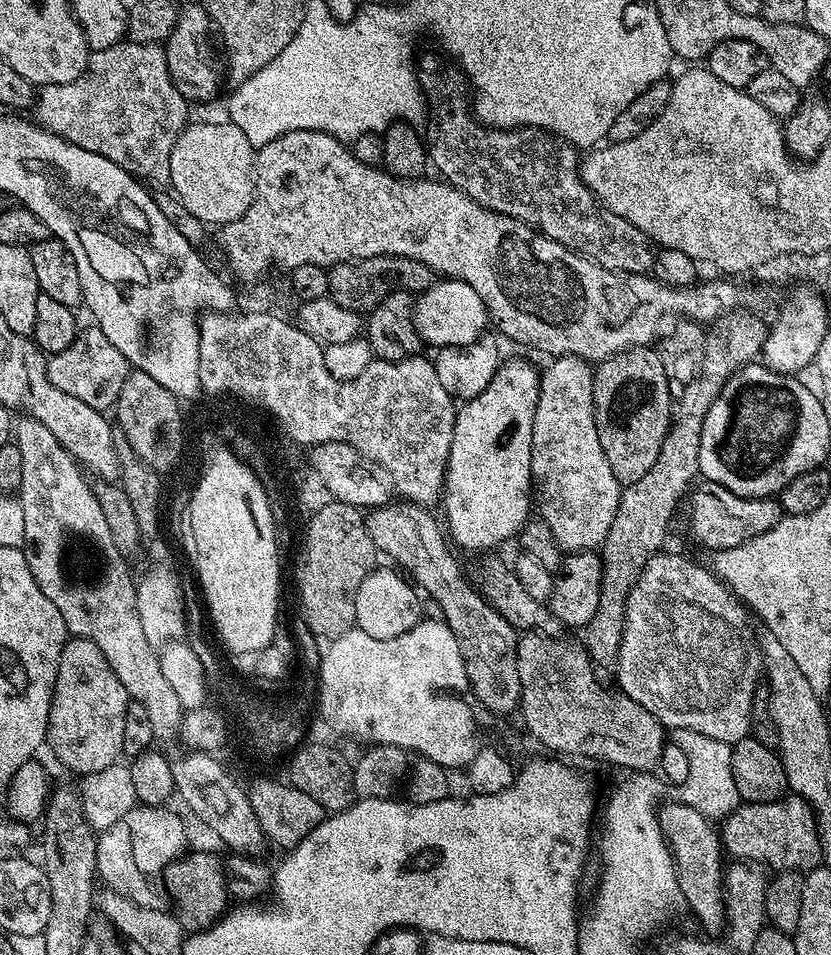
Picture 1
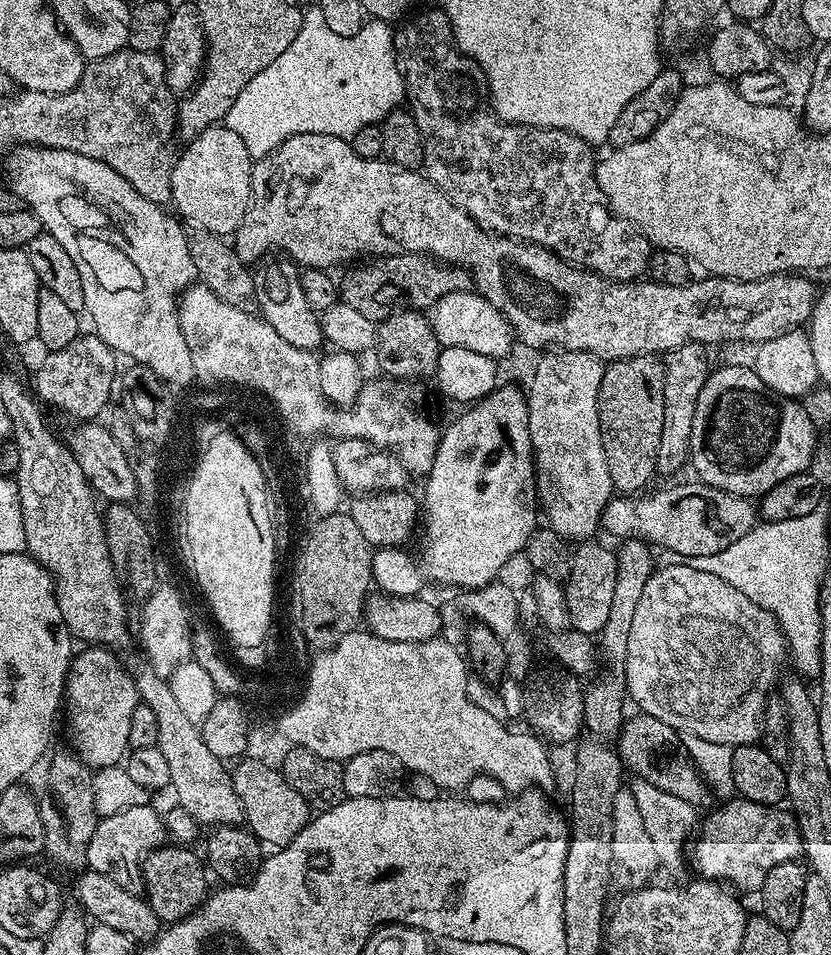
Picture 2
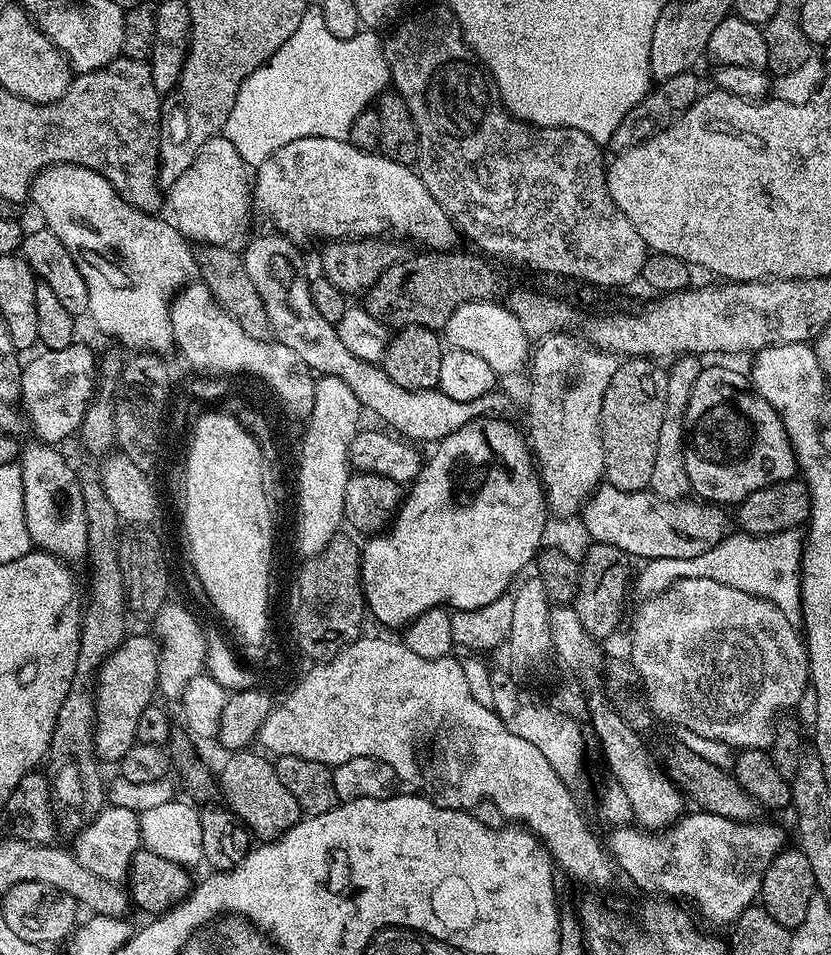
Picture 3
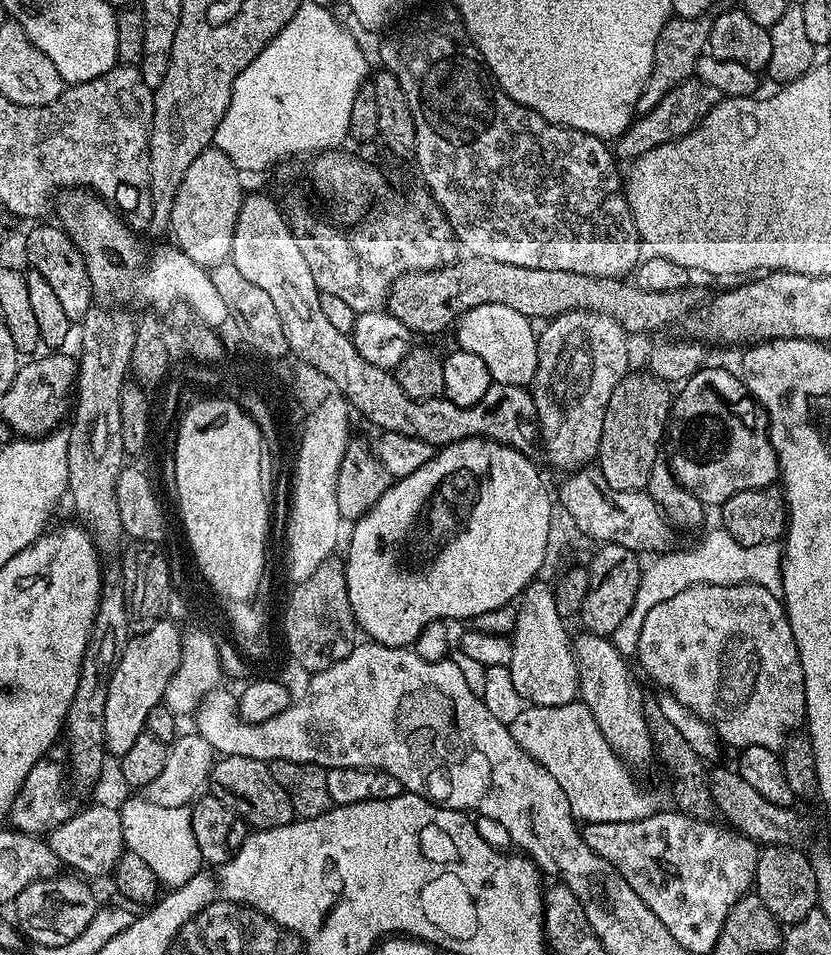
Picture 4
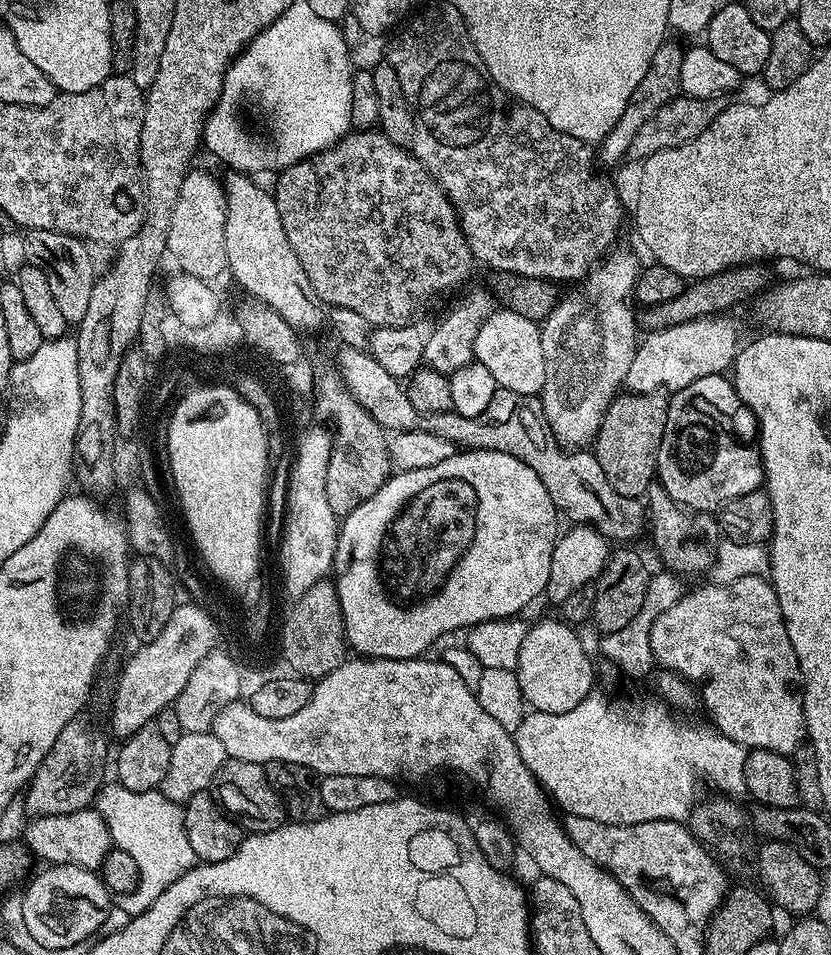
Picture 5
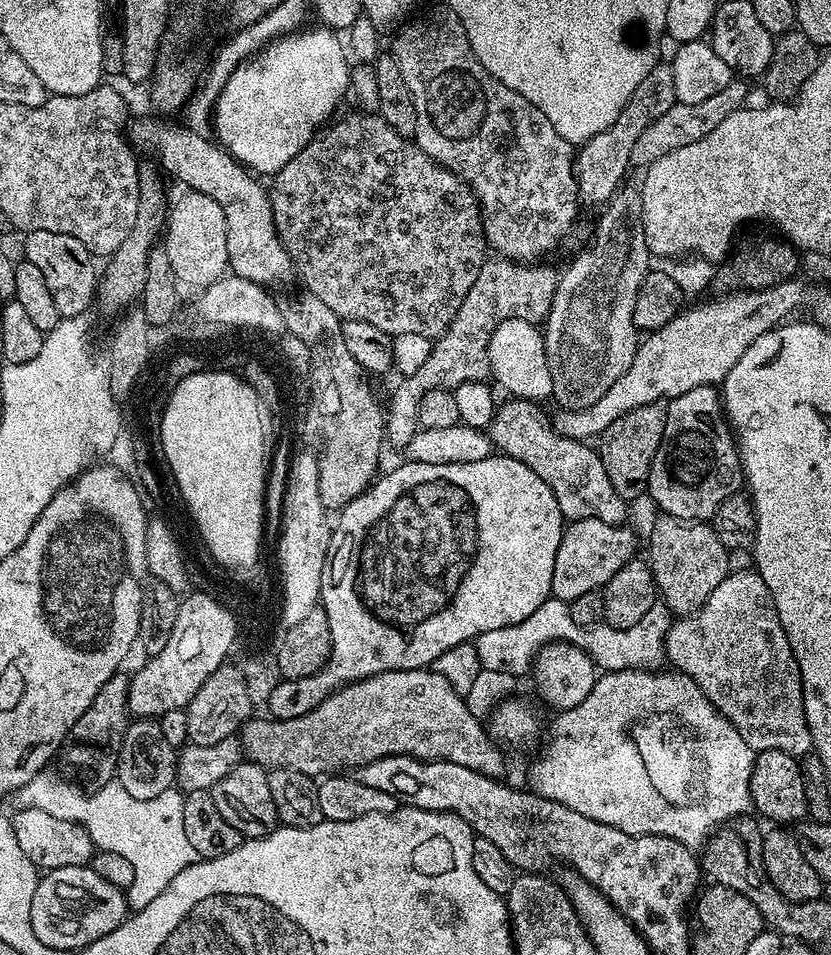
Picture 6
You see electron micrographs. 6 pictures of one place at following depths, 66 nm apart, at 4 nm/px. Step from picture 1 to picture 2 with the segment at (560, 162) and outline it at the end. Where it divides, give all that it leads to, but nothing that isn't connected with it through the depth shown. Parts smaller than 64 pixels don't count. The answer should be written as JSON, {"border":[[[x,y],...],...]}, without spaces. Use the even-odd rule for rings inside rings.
{"border":[[[433,6],[409,24],[403,24],[394,35],[396,63],[404,79],[407,103],[412,103],[412,117],[418,122],[418,130],[424,139],[422,168],[428,179],[486,232],[540,244],[565,264],[597,272],[609,282],[639,281],[647,273],[653,245],[635,224],[613,212],[604,199],[596,181],[598,160],[592,157],[593,145],[566,130],[507,124],[486,110],[490,100],[486,95],[484,72],[456,47],[448,16],[439,7]]]}

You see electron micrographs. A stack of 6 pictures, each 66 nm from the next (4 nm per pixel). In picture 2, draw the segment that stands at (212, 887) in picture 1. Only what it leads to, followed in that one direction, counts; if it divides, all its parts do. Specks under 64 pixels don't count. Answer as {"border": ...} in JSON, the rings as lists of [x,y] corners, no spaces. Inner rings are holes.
{"border":[[[170,844],[149,852],[141,861],[144,896],[161,923],[169,925],[184,920],[207,899],[209,888],[204,878],[206,870],[203,861],[199,861],[192,850],[186,846]]]}

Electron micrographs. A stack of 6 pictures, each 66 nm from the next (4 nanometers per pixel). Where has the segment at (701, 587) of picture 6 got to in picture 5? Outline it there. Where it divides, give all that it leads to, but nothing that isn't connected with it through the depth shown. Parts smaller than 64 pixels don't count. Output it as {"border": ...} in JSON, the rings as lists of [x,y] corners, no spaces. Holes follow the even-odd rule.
{"border":[[[654,482],[650,487],[648,487],[648,491],[646,493],[646,520],[650,525],[650,532],[652,528],[652,544],[656,547],[656,552],[660,555],[660,560],[665,569],[669,572],[675,572],[679,574],[681,577],[687,578],[687,576],[696,576],[700,571],[711,569],[712,565],[716,562],[716,548],[720,544],[722,535],[720,530],[720,525],[717,521],[717,517],[710,512],[694,512],[691,508],[684,508],[678,502],[674,502],[674,498],[670,498],[670,494],[666,494],[666,490],[662,487],[659,482]]]}

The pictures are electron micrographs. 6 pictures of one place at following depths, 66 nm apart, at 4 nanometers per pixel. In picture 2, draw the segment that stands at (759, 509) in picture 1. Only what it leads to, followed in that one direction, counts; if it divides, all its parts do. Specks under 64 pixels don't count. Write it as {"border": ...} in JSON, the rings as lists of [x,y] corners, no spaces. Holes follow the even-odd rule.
{"border":[[[693,482],[693,484],[680,484],[677,488],[664,488],[653,496],[648,494],[620,494],[611,500],[604,511],[602,521],[603,531],[612,536],[621,536],[621,541],[641,540],[657,548],[665,548],[673,552],[676,558],[695,558],[698,556],[713,556],[730,542],[738,542],[745,534],[758,523],[758,508],[747,496],[735,496],[726,490],[718,490],[709,484]]]}

